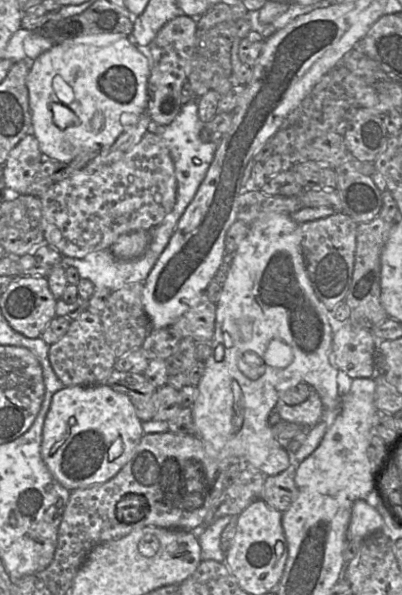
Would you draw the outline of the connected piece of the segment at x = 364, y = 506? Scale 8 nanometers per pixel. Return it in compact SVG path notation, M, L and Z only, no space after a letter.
M356 500L352 506L347 530L347 540L351 551L360 541L372 534L380 533L382 528L383 519L379 512L366 500Z

